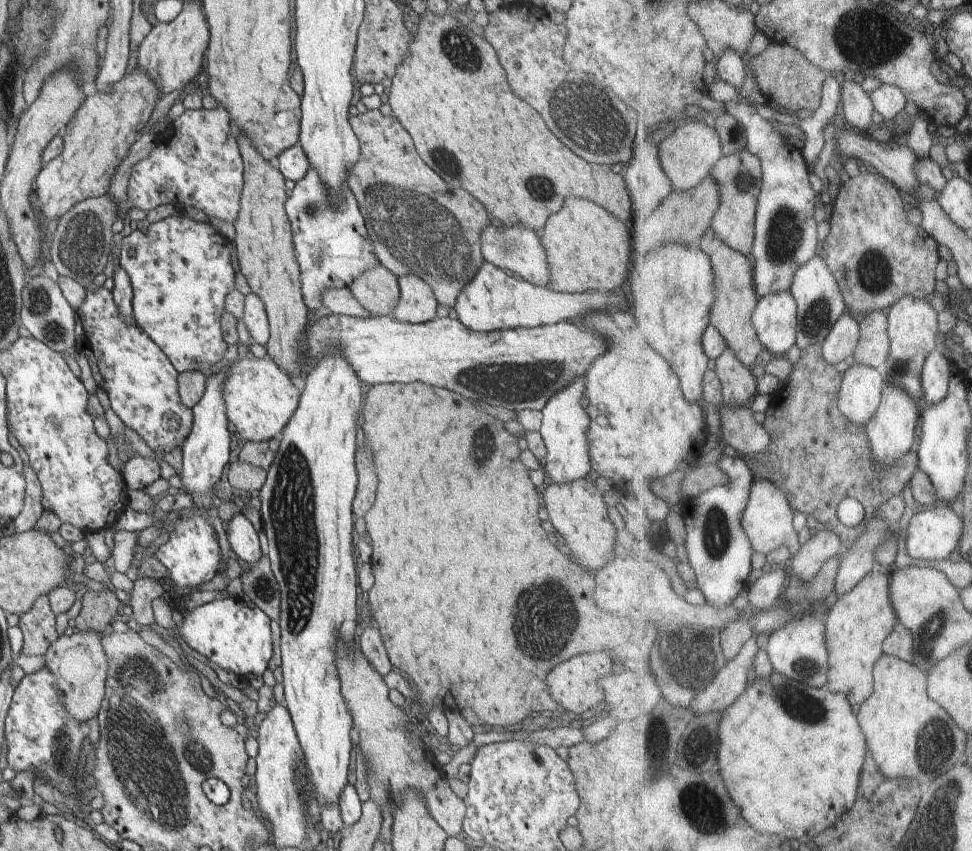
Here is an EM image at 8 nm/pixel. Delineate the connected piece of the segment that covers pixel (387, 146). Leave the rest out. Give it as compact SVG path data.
M378 109L368 110L366 113L359 113L355 117L349 117L349 123L358 137L361 147L359 148L360 156L358 160L349 166L347 170L346 184L351 188L354 193L355 199L358 201L359 209L362 216L365 217L365 225L370 235L370 240L374 243L374 254L378 257L382 268L389 269L394 273L394 276L414 275L419 279L425 280L426 284L433 288L434 298L439 305L452 306L458 298L458 293L462 292L462 288L466 286L467 281L478 272L478 267L484 261L482 256L483 245L483 231L490 226L488 219L488 212L484 205L474 198L467 190L463 188L456 188L452 190L438 173L430 170L430 167L419 157L412 137L408 131L400 124L396 117L383 116Z

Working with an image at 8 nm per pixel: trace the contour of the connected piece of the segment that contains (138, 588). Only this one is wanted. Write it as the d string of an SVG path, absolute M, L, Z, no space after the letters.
M140 578L134 582L134 591L131 593L130 606L134 618L144 626L155 624L157 614L152 606L154 599L161 595L162 586L155 579Z

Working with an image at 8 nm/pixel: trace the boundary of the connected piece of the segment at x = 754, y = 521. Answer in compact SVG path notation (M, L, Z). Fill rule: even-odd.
M758 479L753 488L753 498L744 517L745 527L758 552L768 554L785 546L790 546L794 552L798 553L803 549L800 534L794 526L797 512L791 498L788 498L788 493L782 490L782 486L778 486L772 480Z

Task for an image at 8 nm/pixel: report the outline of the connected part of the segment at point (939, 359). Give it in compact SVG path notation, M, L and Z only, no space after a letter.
M933 352L927 360L923 374L925 400L927 404L940 402L951 391L951 378L954 374L952 360L942 352Z

